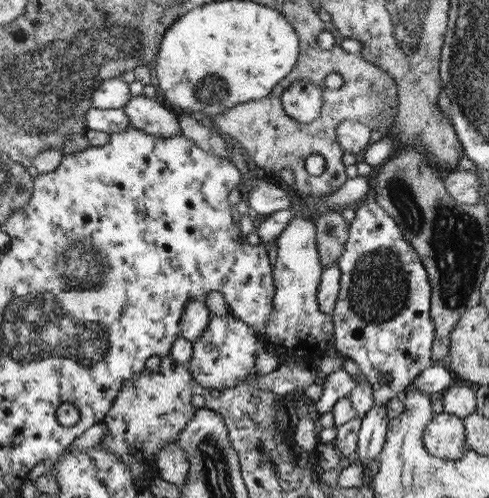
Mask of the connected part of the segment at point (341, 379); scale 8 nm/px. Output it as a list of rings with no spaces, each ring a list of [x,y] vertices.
[[[344,368],[325,375],[322,384],[323,396],[321,400],[322,413],[335,411],[335,407],[340,398],[347,397],[350,391],[358,385],[358,379],[350,375]]]

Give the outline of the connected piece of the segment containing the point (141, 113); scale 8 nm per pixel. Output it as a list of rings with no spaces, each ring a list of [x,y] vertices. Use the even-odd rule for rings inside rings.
[[[144,94],[132,95],[123,110],[132,127],[142,129],[150,135],[170,137],[181,134],[174,110],[157,98],[145,97]]]

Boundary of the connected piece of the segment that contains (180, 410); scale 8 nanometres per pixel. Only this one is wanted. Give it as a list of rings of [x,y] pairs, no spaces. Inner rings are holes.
[[[166,356],[161,359],[158,370],[140,374],[138,378],[126,381],[118,392],[117,400],[111,412],[101,422],[106,429],[106,436],[100,445],[116,453],[140,482],[146,475],[156,474],[156,453],[164,443],[178,441],[182,429],[186,428],[194,415],[192,406],[192,378],[176,359]]]

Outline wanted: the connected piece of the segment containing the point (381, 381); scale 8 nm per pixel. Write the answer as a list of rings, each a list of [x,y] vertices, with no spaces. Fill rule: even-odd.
[[[367,196],[354,209],[356,216],[338,259],[342,275],[332,318],[338,352],[354,360],[373,387],[373,406],[361,418],[357,442],[360,464],[368,466],[370,460],[380,460],[386,442],[390,423],[387,405],[392,398],[402,397],[406,386],[430,366],[434,321],[427,272],[396,220]]]

